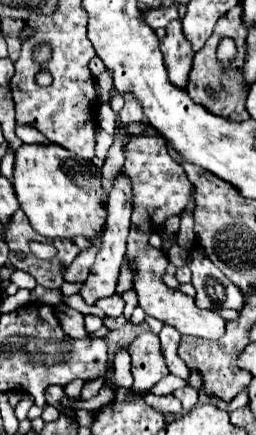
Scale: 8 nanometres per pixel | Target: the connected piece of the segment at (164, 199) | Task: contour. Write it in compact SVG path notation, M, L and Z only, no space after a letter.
M131 135L125 145L125 159L127 161L123 165L123 175L127 175L129 183L133 185L133 215L125 263L129 263L135 271L133 289L139 297L139 305L147 315L161 319L167 325L173 325L183 335L219 339L225 333L225 319L221 319L211 309L199 309L193 297L169 289L163 283L169 257L161 249L149 245L149 237L153 233L159 233L169 217L181 215L181 211L193 199L193 183L187 179L181 163L171 159L167 143L161 135Z

